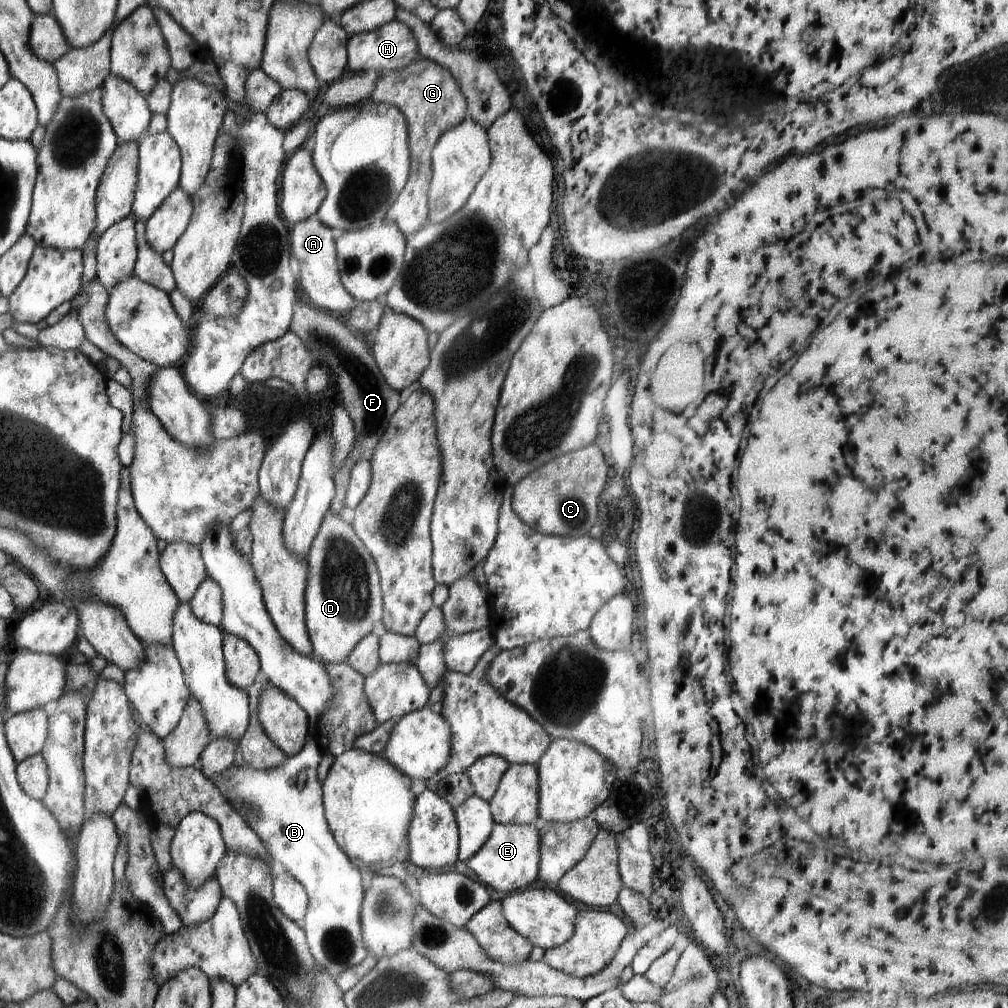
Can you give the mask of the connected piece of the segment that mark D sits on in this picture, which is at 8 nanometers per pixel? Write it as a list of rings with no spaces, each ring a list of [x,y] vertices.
[[[329,513],[318,530],[318,534],[308,550],[306,564],[306,588],[304,588],[304,616],[312,647],[313,658],[320,662],[340,664],[348,659],[348,654],[367,634],[372,633],[374,623],[383,617],[383,592],[375,560],[370,556],[362,541],[352,528],[338,514]]]

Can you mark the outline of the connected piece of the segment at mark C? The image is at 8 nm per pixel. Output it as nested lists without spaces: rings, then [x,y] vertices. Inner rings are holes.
[[[596,444],[568,452],[528,473],[514,486],[514,512],[530,528],[545,535],[582,536],[598,518],[600,492],[606,486],[606,462]]]

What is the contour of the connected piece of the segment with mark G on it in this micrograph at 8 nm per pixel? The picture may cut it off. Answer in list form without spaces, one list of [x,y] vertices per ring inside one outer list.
[[[426,58],[412,61],[399,71],[378,76],[371,100],[397,106],[406,117],[411,152],[410,178],[388,208],[384,219],[395,222],[405,236],[408,236],[420,230],[429,216],[427,194],[432,174],[432,149],[442,134],[464,120],[467,104],[453,74],[440,63]]]

